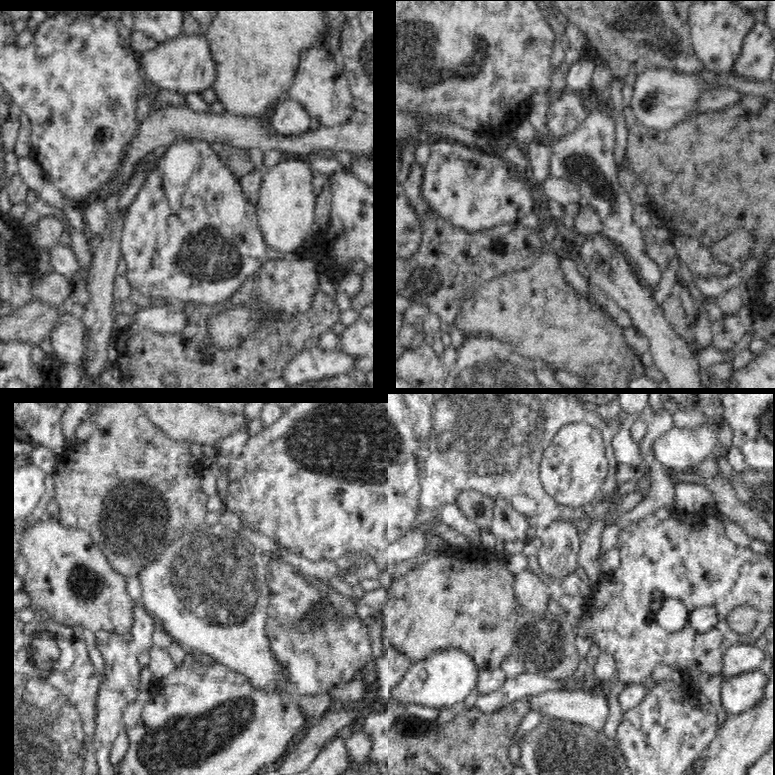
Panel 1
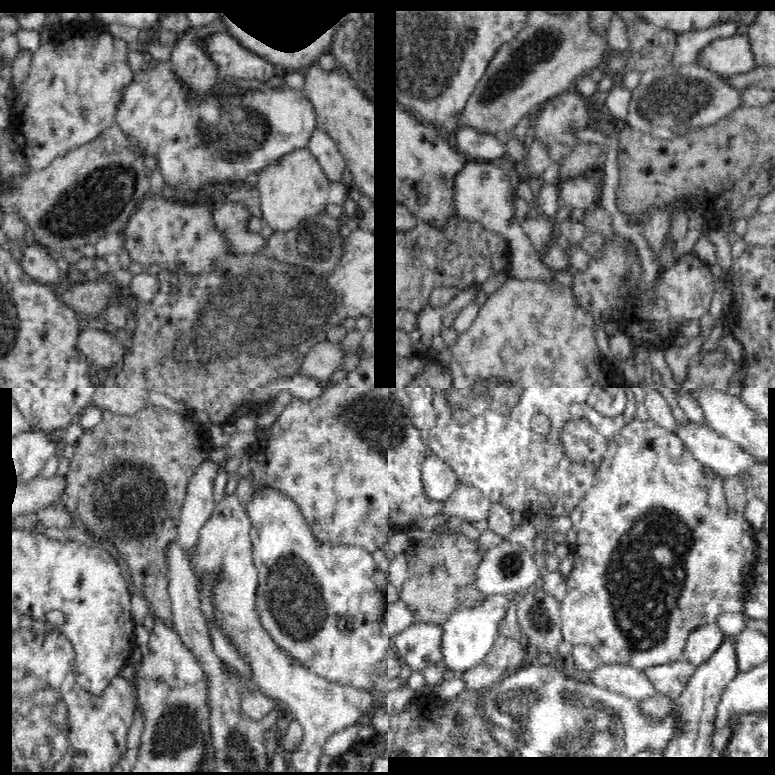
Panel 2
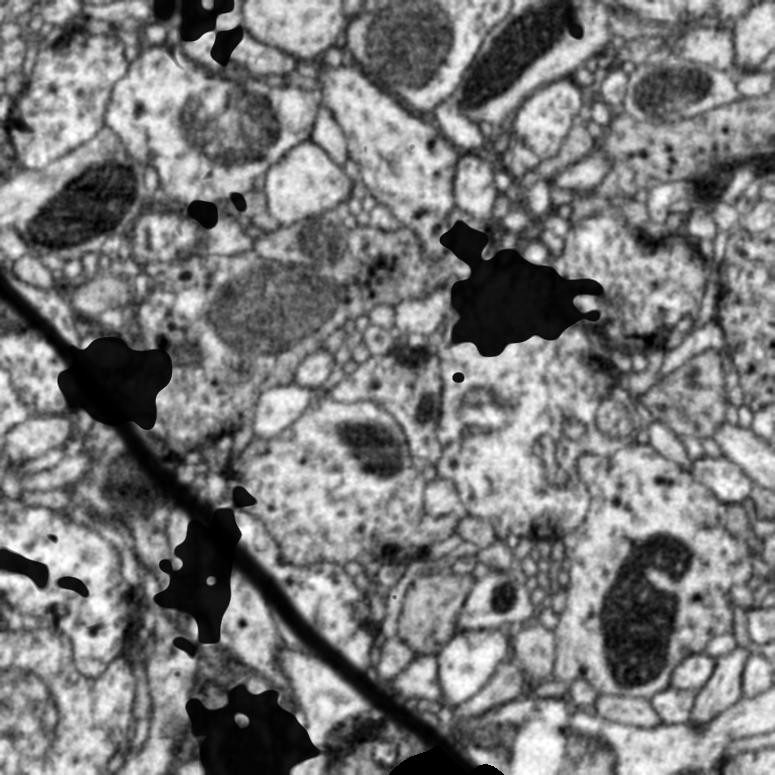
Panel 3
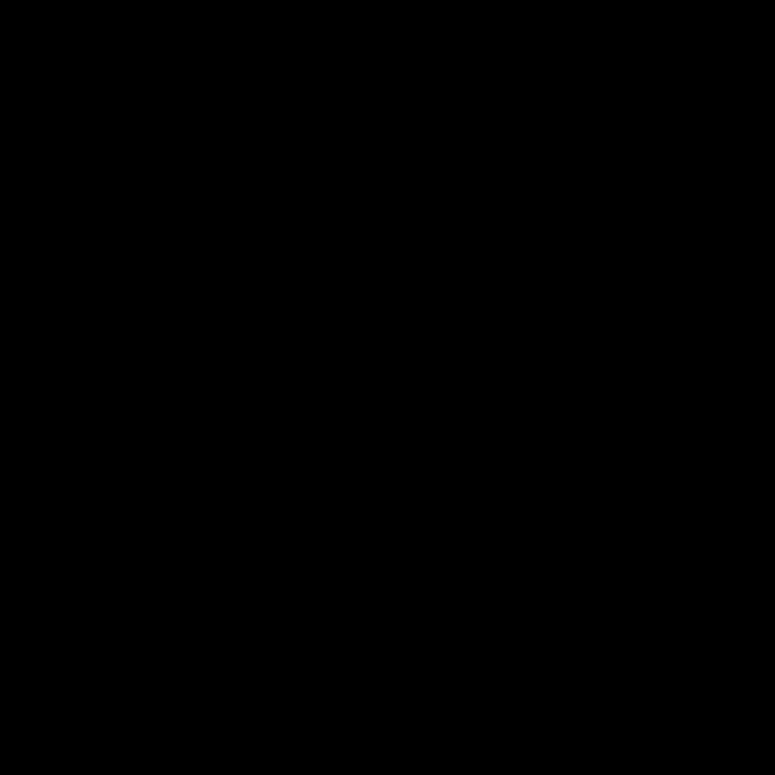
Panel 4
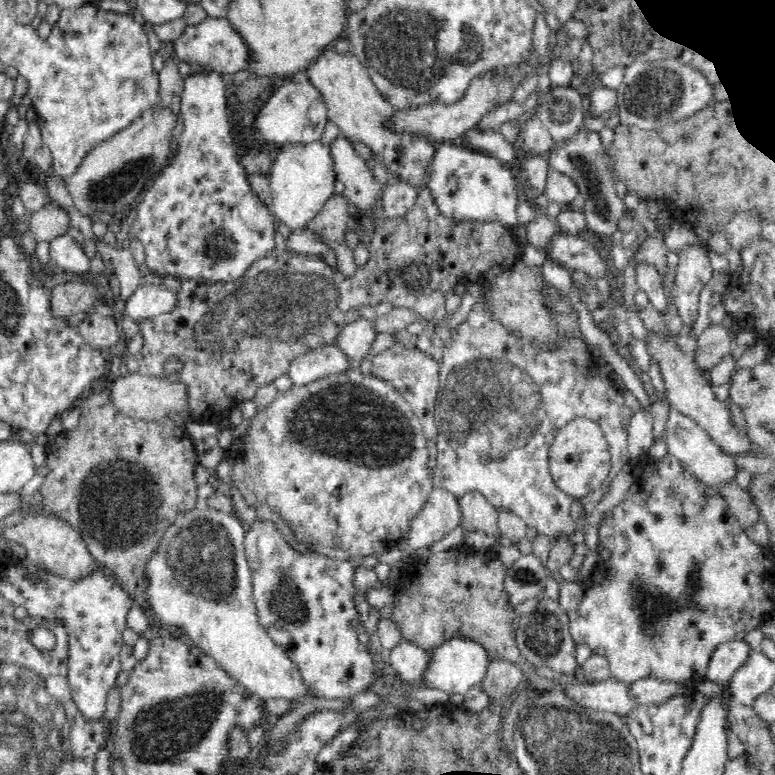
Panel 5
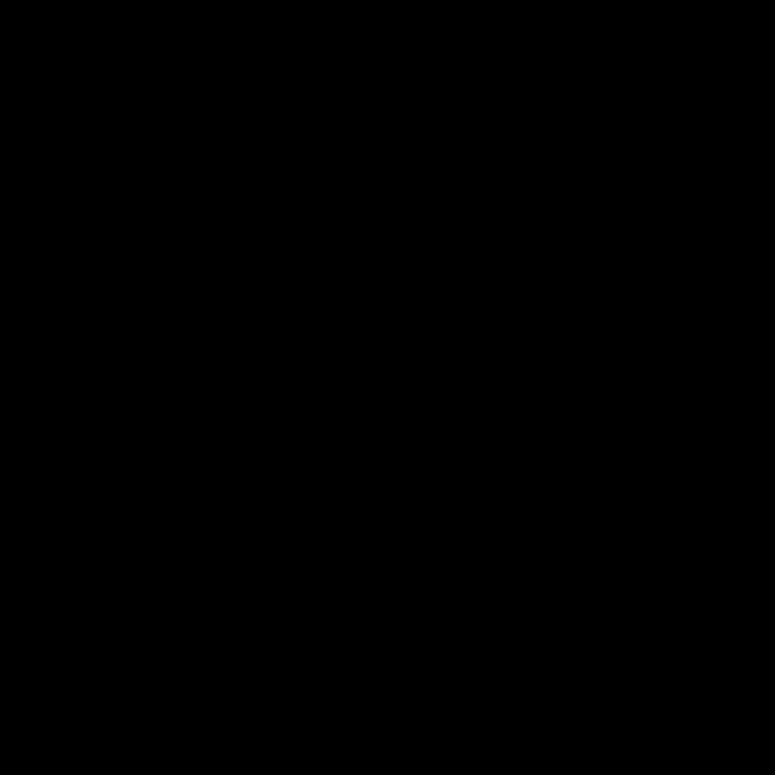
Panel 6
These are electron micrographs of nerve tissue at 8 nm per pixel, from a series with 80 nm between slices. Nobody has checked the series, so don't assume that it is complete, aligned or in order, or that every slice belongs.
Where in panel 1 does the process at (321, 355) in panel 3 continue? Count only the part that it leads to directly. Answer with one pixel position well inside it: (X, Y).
(361, 337)

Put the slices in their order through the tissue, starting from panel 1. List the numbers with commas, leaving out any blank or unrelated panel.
1, 5, 2, 3

